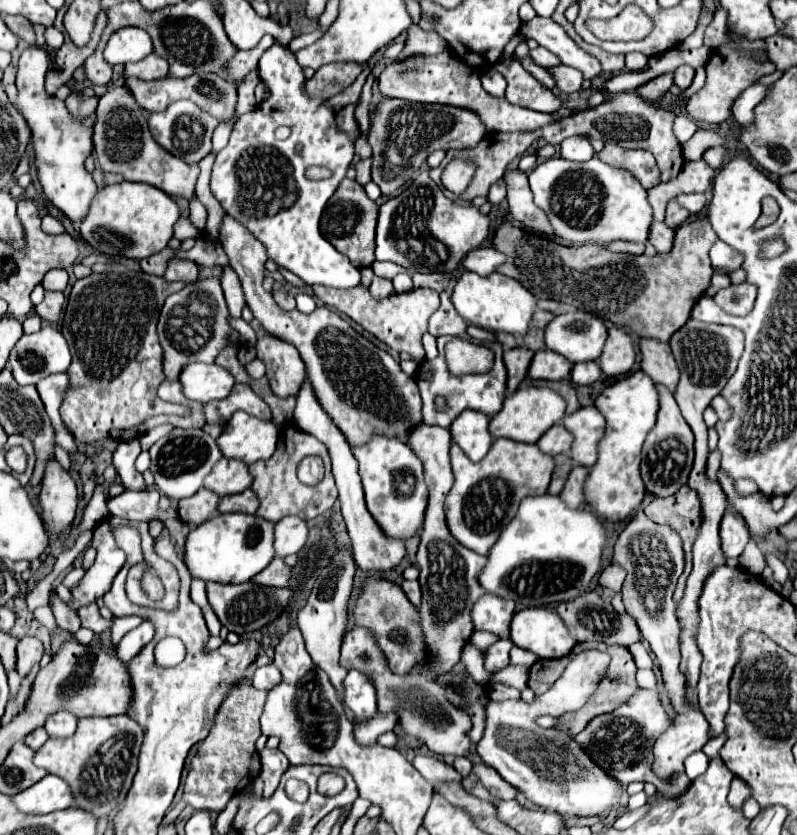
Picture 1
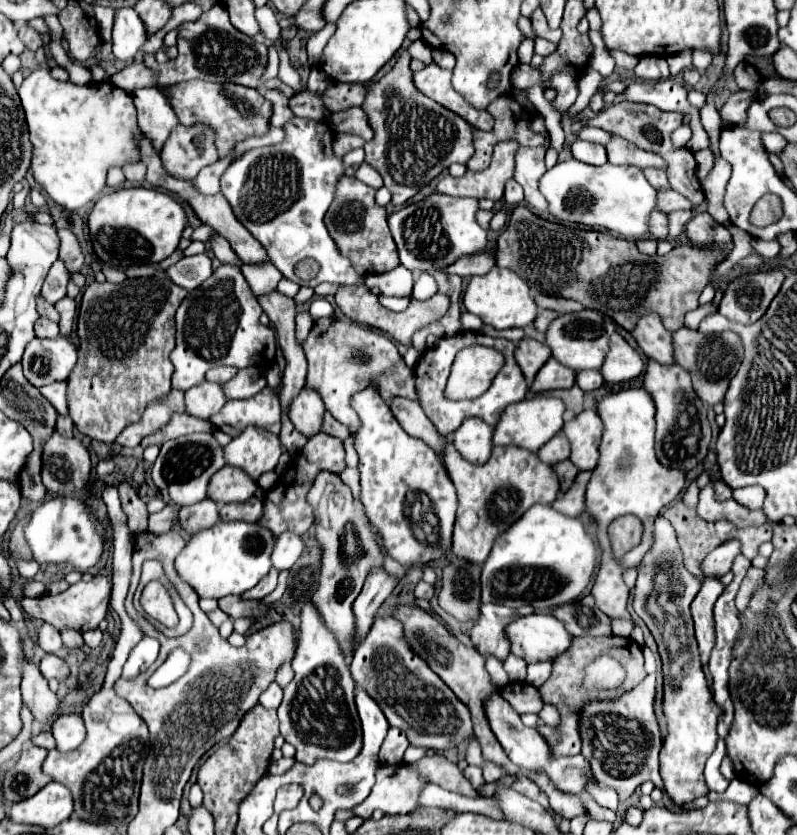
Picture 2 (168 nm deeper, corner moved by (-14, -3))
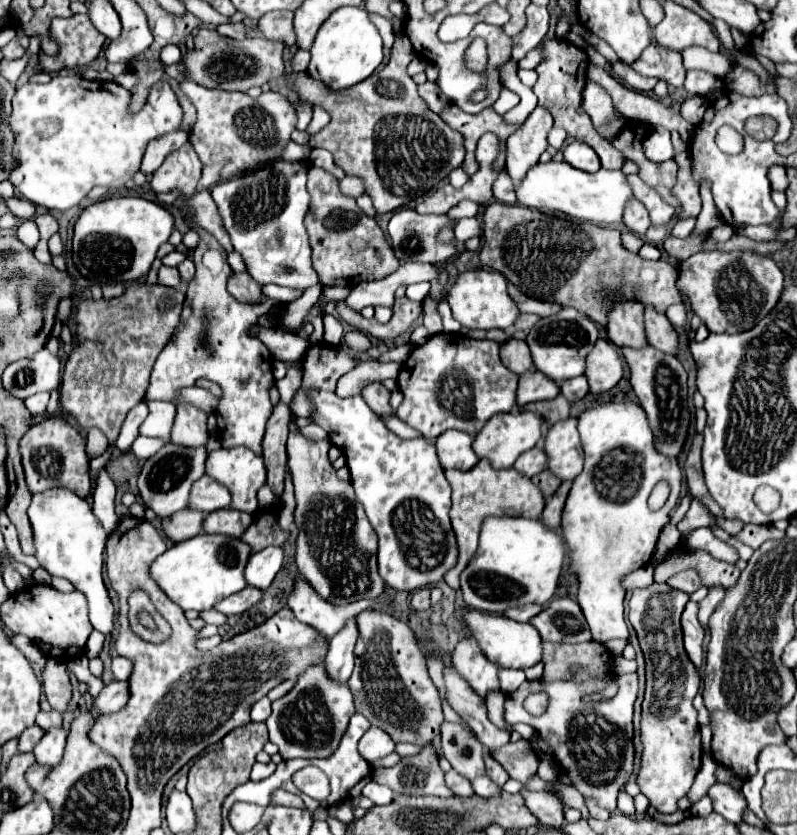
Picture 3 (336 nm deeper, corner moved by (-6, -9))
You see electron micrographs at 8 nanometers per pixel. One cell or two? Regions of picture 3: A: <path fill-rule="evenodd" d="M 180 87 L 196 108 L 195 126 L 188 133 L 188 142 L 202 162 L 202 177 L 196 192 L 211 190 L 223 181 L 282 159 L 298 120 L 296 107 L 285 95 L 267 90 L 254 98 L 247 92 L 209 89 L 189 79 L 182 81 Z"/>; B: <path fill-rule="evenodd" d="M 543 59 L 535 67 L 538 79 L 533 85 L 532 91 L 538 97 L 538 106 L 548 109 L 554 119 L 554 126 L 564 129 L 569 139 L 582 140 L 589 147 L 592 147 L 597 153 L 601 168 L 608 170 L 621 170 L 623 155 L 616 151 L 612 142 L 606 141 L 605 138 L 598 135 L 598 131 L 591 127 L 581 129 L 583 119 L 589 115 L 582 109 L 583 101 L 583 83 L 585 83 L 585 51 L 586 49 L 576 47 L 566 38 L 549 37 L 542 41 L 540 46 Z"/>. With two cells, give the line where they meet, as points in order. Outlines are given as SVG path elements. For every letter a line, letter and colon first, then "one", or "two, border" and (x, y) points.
A: one
B: one

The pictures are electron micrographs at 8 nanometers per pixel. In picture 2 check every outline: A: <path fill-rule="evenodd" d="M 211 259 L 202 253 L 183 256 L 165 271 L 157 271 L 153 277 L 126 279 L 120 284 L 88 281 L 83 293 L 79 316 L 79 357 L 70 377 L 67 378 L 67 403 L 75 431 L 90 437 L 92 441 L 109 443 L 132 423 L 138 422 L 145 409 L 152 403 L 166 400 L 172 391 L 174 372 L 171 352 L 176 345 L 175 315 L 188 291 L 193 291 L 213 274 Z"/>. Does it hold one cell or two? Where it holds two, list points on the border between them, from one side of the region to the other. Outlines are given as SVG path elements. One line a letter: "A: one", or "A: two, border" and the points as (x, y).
A: two, border (165, 271), (176, 284), (182, 286), (187, 291)

